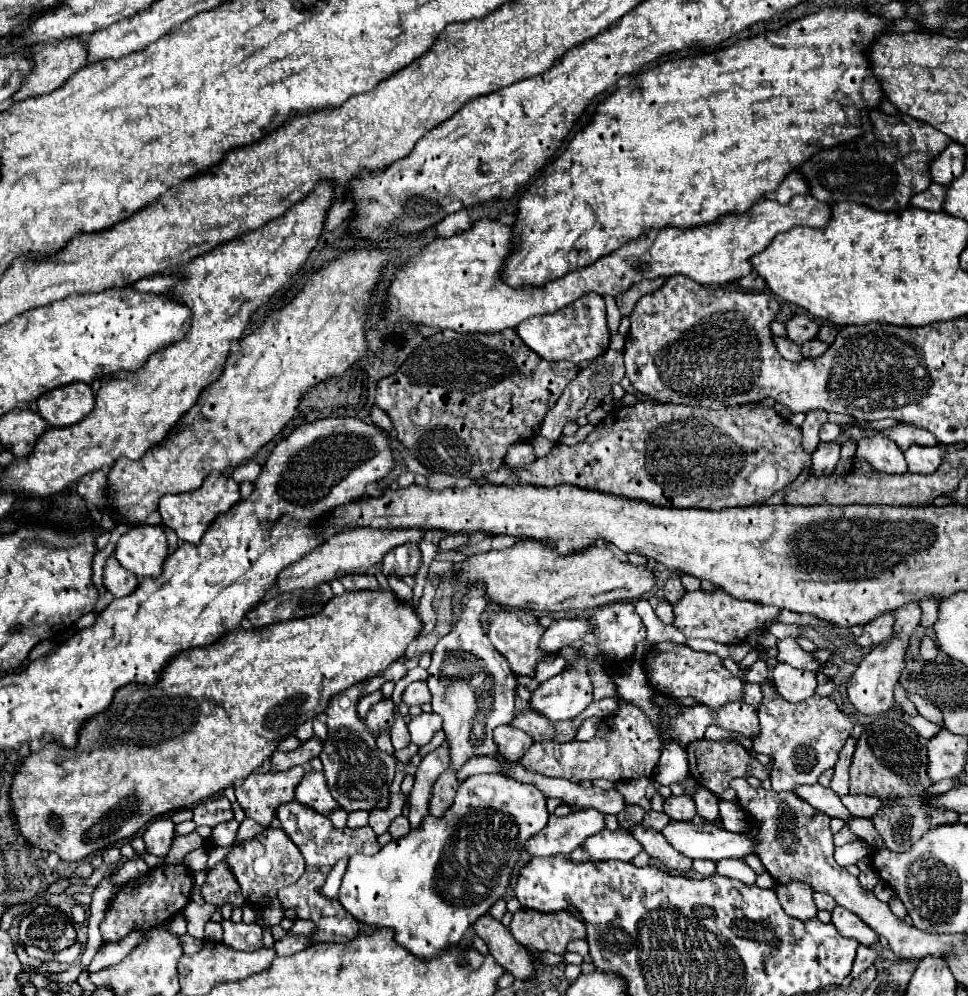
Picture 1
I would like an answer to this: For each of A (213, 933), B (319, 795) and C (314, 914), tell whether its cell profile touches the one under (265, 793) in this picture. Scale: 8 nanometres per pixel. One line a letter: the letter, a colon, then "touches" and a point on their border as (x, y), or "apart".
A: apart
B: touches (299, 783)
C: touches (279, 806)

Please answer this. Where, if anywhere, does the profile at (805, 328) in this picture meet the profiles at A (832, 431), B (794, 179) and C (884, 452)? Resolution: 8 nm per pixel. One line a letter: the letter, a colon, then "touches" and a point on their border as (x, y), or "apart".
A: apart
B: apart
C: apart

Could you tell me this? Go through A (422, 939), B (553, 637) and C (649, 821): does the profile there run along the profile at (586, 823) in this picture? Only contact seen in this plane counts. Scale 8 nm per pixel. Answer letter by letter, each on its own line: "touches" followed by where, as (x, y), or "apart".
A: touches (537, 834)
B: apart
C: apart

